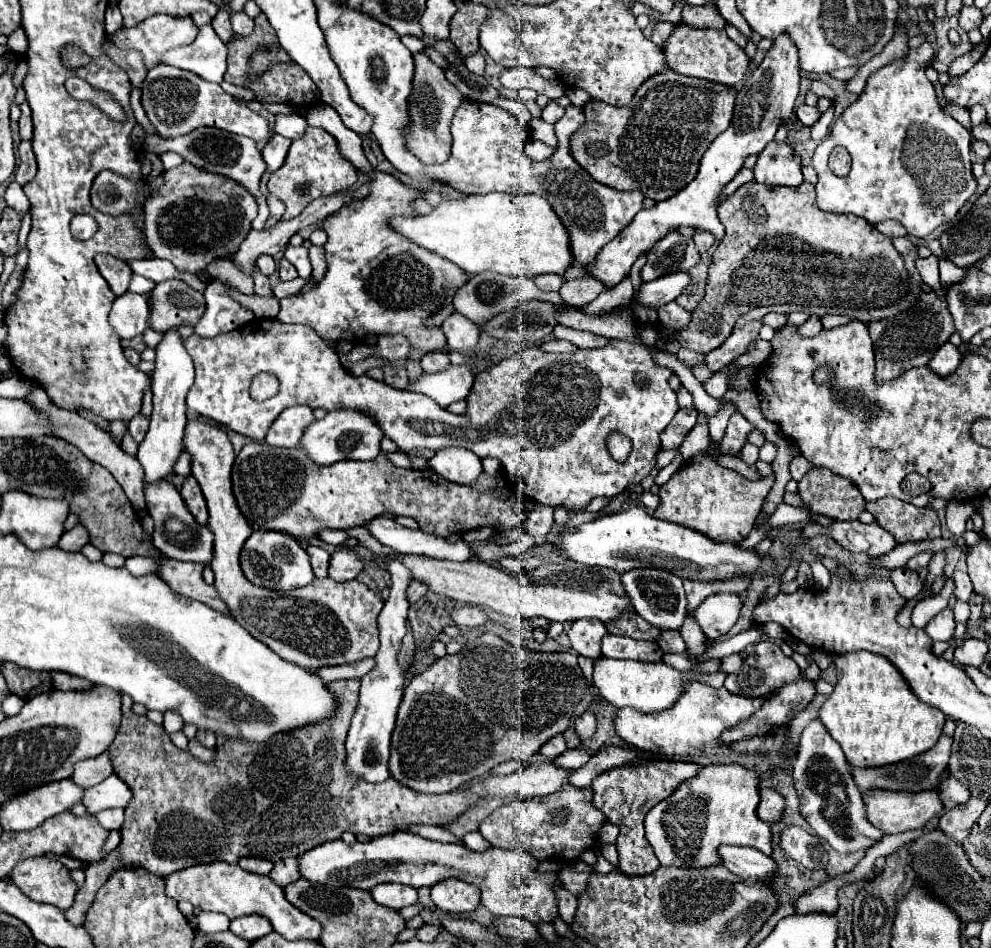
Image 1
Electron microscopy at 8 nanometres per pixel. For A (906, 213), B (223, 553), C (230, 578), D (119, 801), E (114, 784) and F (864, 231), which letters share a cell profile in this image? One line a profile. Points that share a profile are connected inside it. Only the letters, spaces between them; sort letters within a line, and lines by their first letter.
A
B C
D E
F

